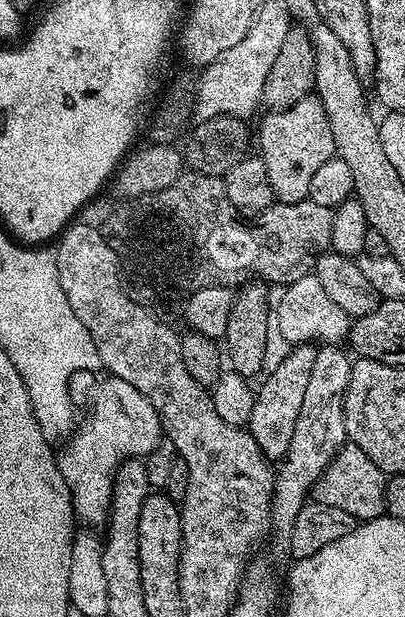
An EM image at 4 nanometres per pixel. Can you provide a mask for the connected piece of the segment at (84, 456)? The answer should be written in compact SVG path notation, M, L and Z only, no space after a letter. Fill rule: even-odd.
M111 376L99 388L99 397L87 416L87 421L80 423L69 439L62 445L57 459L61 478L65 478L67 489L71 492L71 507L74 508L76 517L88 520L91 524L106 525L107 517L111 515L111 491L115 471L124 460L143 458L155 451L164 439L163 424L159 421L159 412L153 410L153 402L141 394L141 390L133 390L129 382Z

